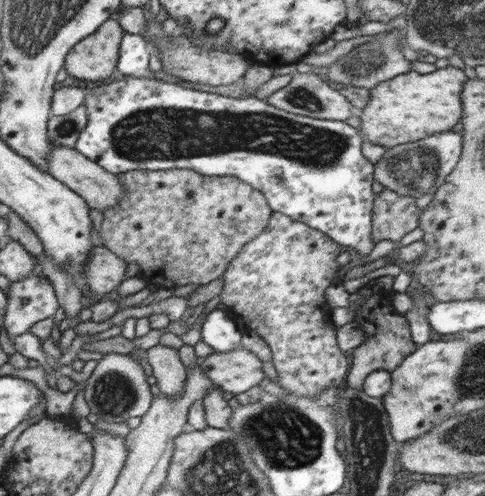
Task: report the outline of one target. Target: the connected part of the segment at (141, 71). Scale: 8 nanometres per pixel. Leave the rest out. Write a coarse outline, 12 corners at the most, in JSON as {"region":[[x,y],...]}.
{"region":[[126,34],[120,45],[121,76],[156,78],[144,36]]}

